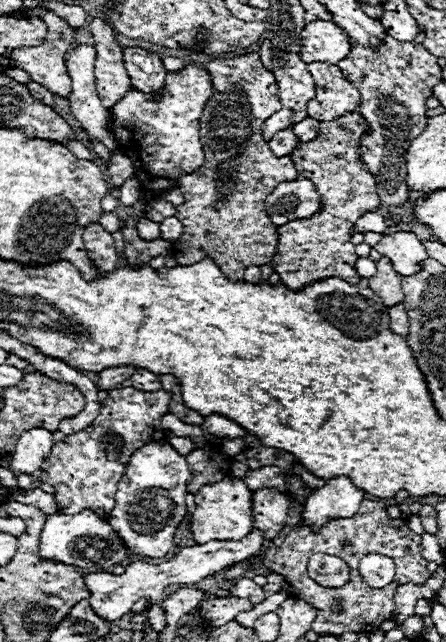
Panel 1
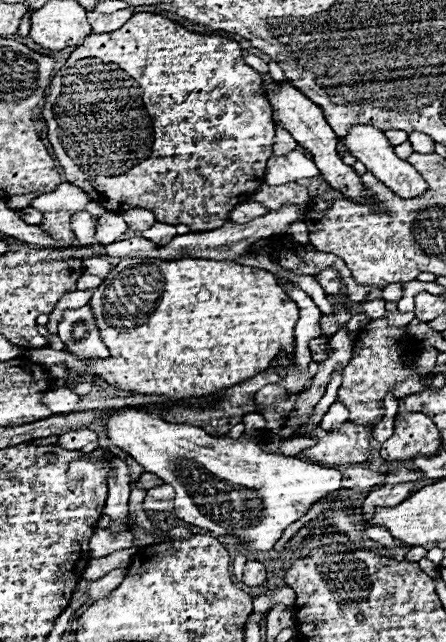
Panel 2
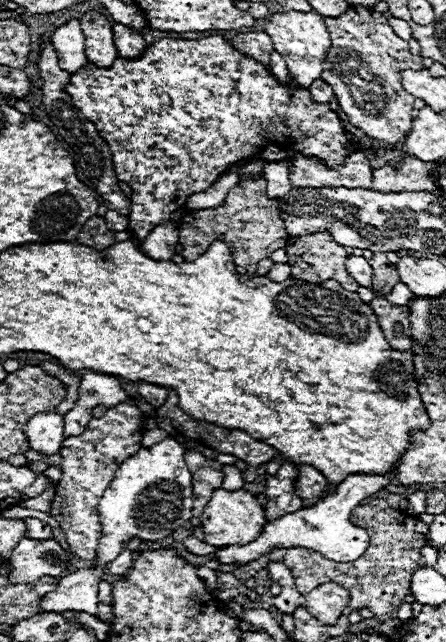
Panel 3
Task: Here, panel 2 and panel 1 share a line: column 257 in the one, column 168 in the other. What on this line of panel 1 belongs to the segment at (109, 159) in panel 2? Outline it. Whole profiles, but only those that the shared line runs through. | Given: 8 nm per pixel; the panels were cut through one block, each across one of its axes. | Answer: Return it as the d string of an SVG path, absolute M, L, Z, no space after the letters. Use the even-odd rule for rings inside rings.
M188 64L176 74L166 72L162 90L140 94L140 90L132 88L124 100L110 108L118 150L132 160L134 178L140 182L142 194L160 198L168 188L178 186L182 174L196 172L196 168L204 164L198 128L204 104L210 96L212 76L208 76L208 70L204 66Z

